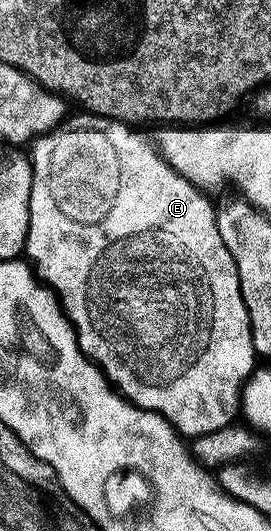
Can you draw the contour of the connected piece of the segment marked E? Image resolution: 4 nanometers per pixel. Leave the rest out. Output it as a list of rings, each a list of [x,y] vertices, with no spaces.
[[[92,114],[81,115],[85,116],[68,117],[67,124],[70,124],[70,128],[52,128],[32,141],[33,177],[24,255],[36,279],[55,293],[62,313],[73,326],[81,353],[100,367],[106,380],[130,404],[137,408],[145,408],[149,412],[157,412],[164,420],[169,421],[182,437],[194,438],[211,434],[220,427],[234,423],[241,407],[241,390],[250,374],[255,371],[255,353],[247,306],[241,297],[235,258],[231,258],[231,250],[227,250],[227,246],[223,246],[223,238],[219,238],[215,204],[205,197],[208,195],[202,189],[196,188],[187,178],[183,178],[161,157],[150,137],[148,140],[147,137],[140,136],[137,133],[140,131],[119,120],[107,120],[104,116]]]

